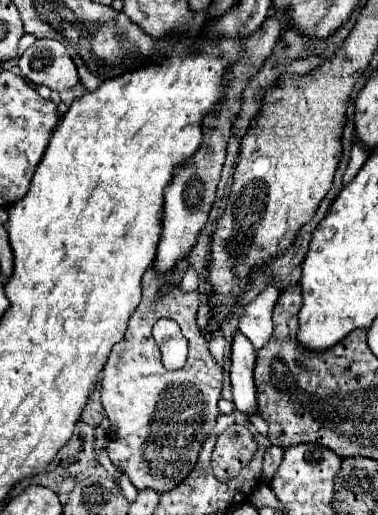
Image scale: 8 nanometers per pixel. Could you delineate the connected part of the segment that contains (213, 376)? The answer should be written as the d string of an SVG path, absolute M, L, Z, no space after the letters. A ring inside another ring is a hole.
M148 266L142 276L142 302L130 316L124 340L112 348L100 376L100 400L110 420L110 460L128 474L138 490L152 488L160 494L180 484L196 466L202 442L220 416L218 400L222 390L222 368L210 354L208 340L196 324L198 290L184 292L180 282L174 284L170 278L174 278L174 268L158 274L154 266ZM166 286L168 294L158 294ZM160 318L174 320L190 340L186 366L176 372L162 366L160 350L152 338L152 326Z

